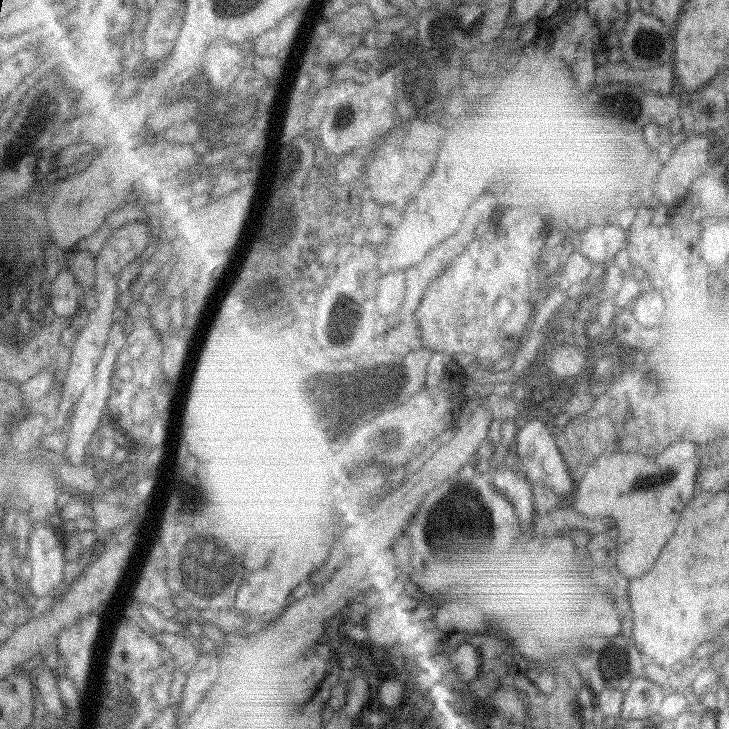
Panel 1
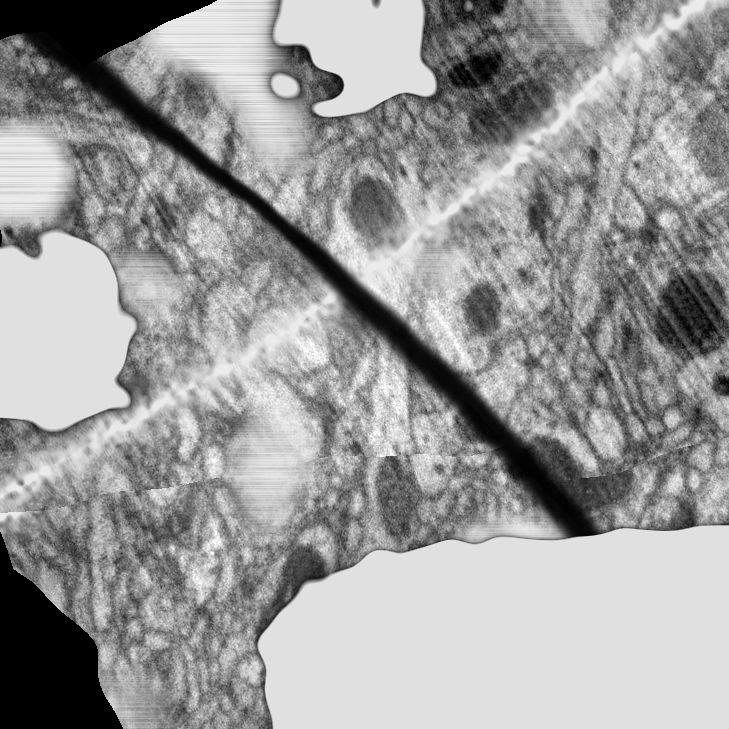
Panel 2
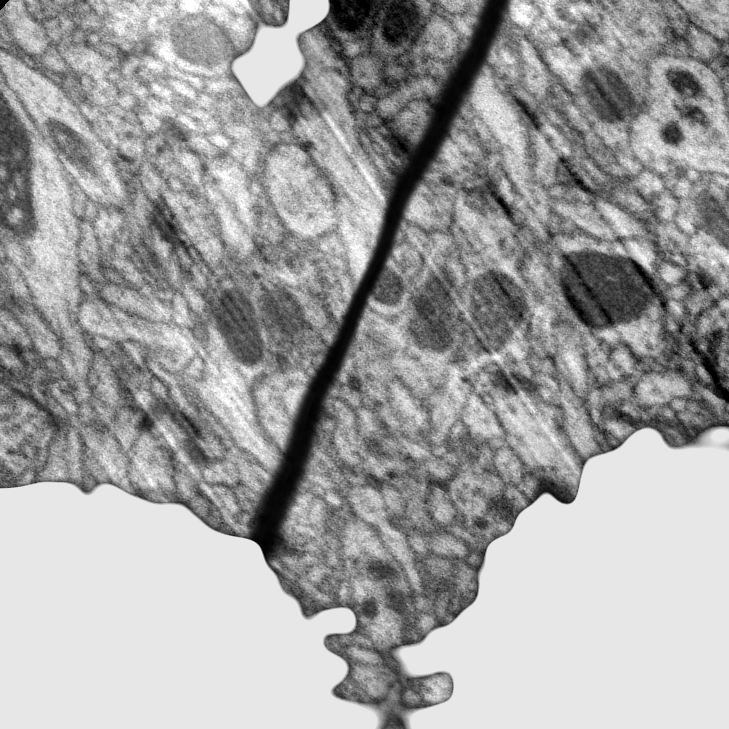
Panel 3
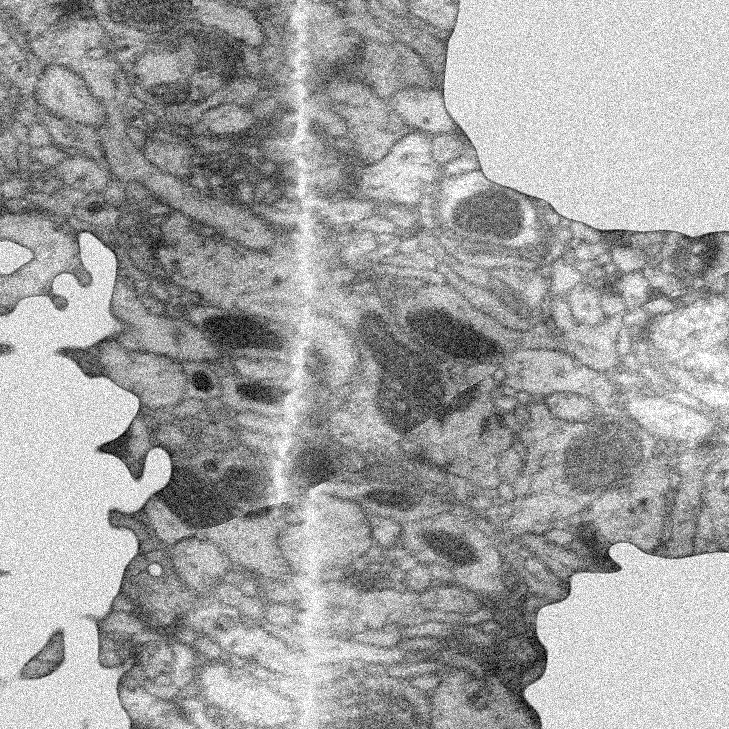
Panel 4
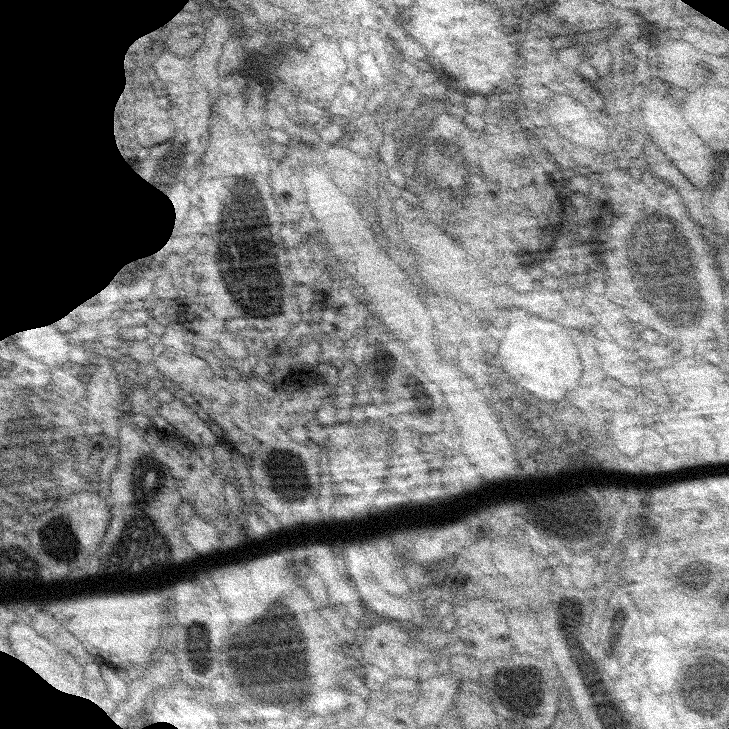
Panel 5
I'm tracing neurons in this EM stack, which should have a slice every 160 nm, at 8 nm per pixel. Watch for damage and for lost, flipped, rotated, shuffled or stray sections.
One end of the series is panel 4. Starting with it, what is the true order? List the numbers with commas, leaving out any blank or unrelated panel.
4, 1, 3, 2, 5

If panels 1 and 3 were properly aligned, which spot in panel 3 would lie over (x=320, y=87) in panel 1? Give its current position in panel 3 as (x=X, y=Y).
(x=184, y=175)

